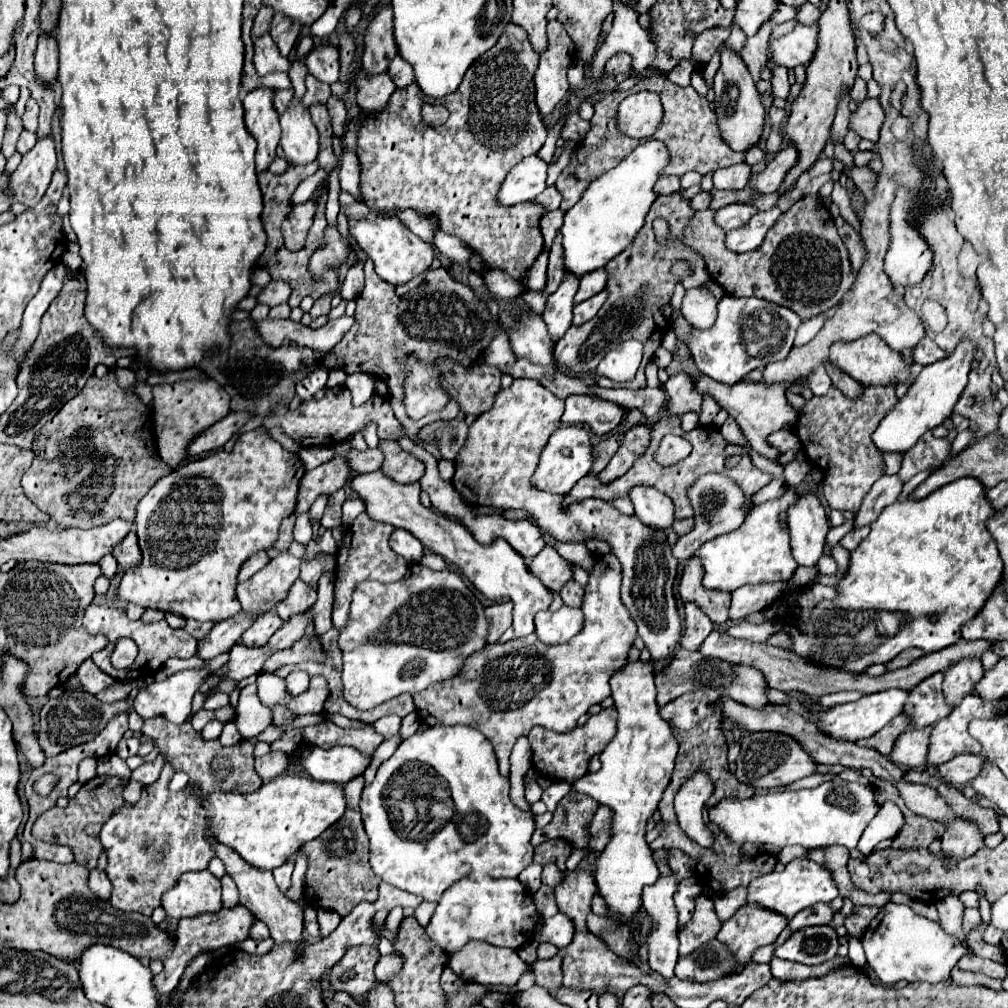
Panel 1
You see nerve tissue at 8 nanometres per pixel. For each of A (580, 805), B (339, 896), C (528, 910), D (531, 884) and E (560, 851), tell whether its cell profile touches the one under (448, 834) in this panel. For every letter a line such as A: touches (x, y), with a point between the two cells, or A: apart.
A: touches (532, 836)
B: touches (367, 837)
C: touches (472, 872)
D: touches (524, 869)
E: touches (533, 854)

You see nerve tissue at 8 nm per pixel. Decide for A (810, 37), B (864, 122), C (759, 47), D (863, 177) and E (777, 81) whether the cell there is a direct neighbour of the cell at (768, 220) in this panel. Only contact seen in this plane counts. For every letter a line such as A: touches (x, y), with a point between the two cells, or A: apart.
A: apart
B: apart
C: apart
D: apart
E: apart

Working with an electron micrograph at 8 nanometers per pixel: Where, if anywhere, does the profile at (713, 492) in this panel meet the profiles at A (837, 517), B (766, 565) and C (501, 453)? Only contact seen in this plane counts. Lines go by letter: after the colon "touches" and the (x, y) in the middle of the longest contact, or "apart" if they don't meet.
A: apart
B: touches (724, 533)
C: touches (674, 555)

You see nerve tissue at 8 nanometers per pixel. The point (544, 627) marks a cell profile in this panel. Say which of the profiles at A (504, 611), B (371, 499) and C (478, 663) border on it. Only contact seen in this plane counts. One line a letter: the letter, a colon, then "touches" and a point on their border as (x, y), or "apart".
A: apart
B: touches (534, 618)
C: touches (569, 639)

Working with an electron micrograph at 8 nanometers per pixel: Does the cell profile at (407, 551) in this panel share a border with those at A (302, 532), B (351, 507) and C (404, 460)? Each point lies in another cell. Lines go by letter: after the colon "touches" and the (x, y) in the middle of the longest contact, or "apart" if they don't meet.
A: apart
B: apart
C: apart

